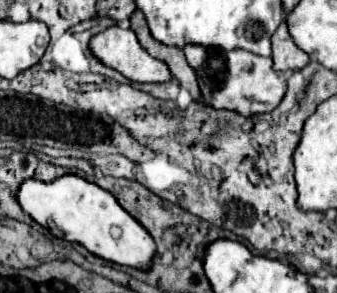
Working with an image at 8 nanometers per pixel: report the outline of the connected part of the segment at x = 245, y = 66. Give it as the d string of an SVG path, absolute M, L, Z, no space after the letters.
M188 44L184 54L198 76L204 104L216 110L232 110L242 116L272 112L286 94L286 76L272 68L272 58L246 50L220 50L194 44Z

